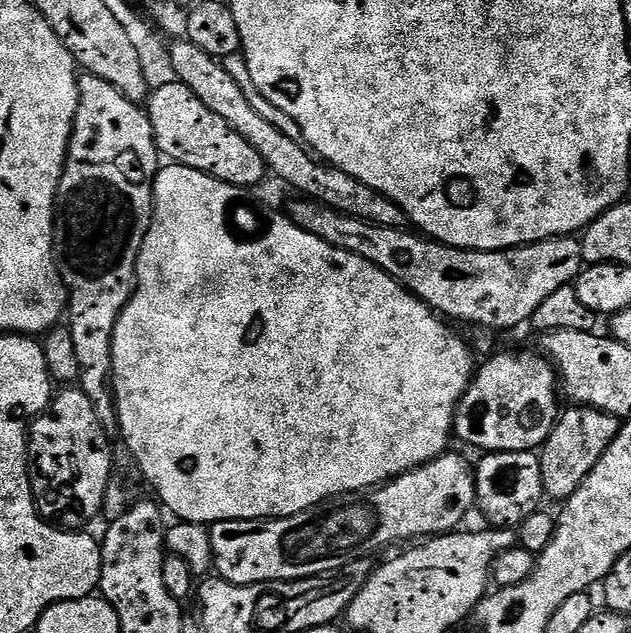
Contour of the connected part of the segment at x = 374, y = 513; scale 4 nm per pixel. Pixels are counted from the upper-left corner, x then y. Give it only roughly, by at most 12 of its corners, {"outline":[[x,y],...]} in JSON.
{"outline":[[453,451],[362,493],[211,526],[235,585],[297,581],[459,530]]}

